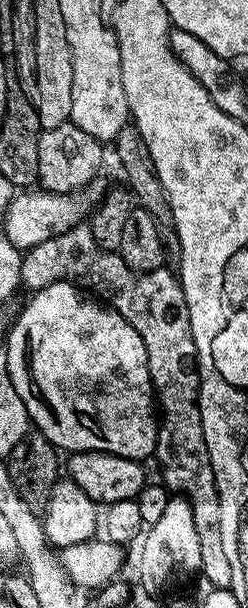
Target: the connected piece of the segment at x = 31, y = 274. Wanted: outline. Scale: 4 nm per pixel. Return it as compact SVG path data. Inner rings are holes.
M82 224L80 226L71 227L67 232L63 232L59 236L51 236L51 240L43 240L43 244L32 246L24 257L22 257L20 285L24 287L24 289L26 286L26 288L29 289L29 292L36 292L43 288L47 288L56 282L69 282L73 286L80 288L82 291L96 296L102 303L104 303L104 305L108 306L110 310L119 312L119 316L123 316L123 320L127 320L131 324L131 328L135 328L135 332L139 332L139 337L143 339L143 348L147 348L147 364L149 365L149 371L151 372L151 384L153 385L155 402L159 407L159 425L157 427L157 449L155 451L155 459L157 458L158 464L161 465L161 474L165 477L161 478L163 479L164 485L168 487L170 491L181 495L181 497L185 498L190 504L191 513L195 520L196 535L199 536L200 559L202 560L201 569L199 571L200 577L205 577L206 580L210 582L208 584L210 587L218 590L228 590L229 585L231 584L231 564L228 562L227 555L223 549L223 531L219 525L219 492L217 491L217 485L215 484L215 472L211 468L211 456L209 455L209 449L207 448L207 440L203 436L201 403L199 401L201 378L197 375L197 349L195 348L195 340L191 336L191 320L189 319L189 313L187 312L187 300L185 299L185 293L181 287L178 275L174 273L174 271L172 274L168 268L153 270L149 274L137 273L136 270L131 269L131 267L123 261L118 251L101 250L99 244L95 244L95 236L91 236L88 225Z

